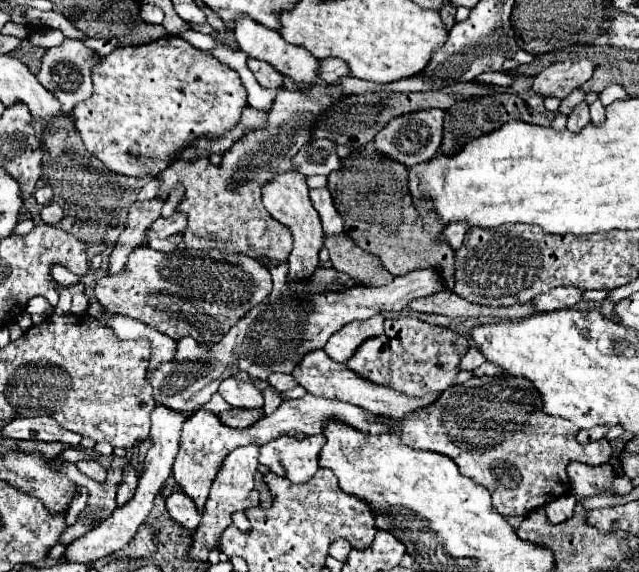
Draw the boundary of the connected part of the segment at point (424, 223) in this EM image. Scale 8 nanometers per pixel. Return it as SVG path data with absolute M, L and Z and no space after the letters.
M373 143L361 145L351 153L349 157L341 159L341 169L333 171L327 177L327 189L331 191L333 203L339 211L339 215L345 221L345 233L359 245L363 251L379 257L381 265L393 273L393 275L405 275L413 269L425 269L425 267L441 267L445 271L445 279L449 279L449 289L453 291L453 273L455 273L455 261L453 261L453 247L443 239L443 221L437 215L431 215L429 203L417 201L409 191L409 167L401 165L399 161L393 161L379 153Z

